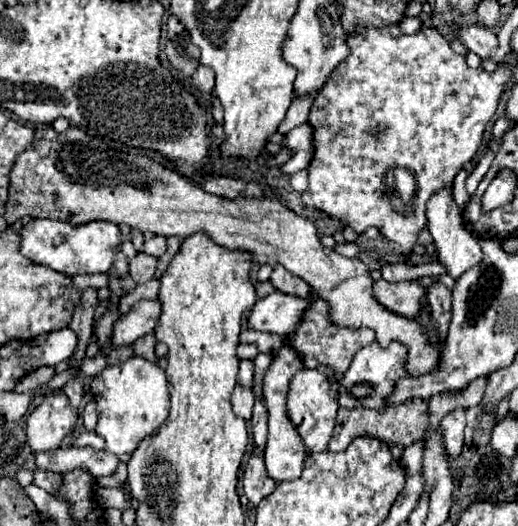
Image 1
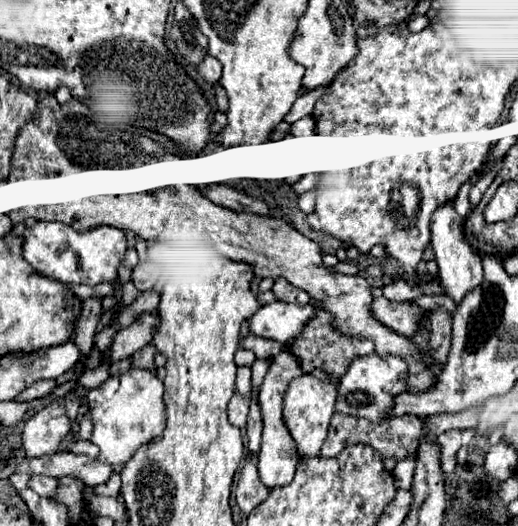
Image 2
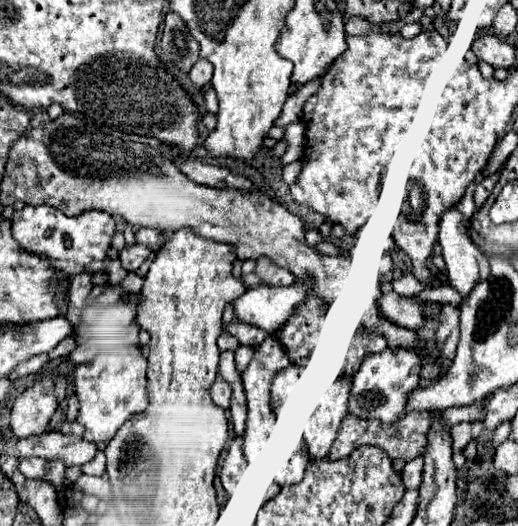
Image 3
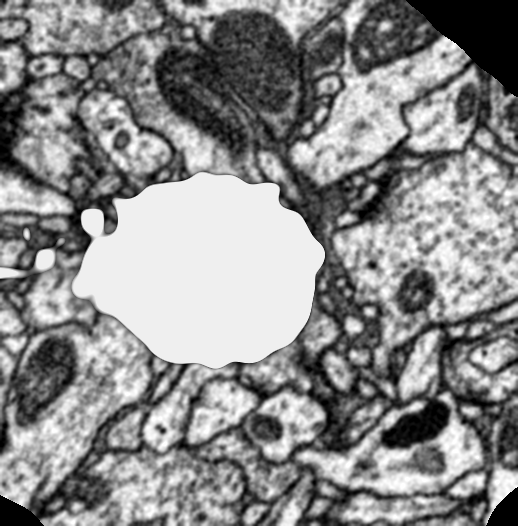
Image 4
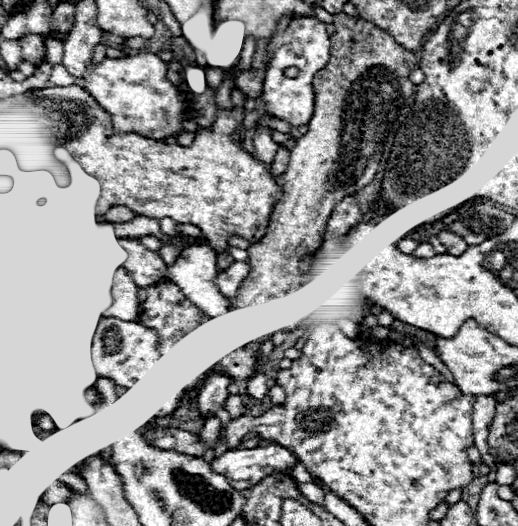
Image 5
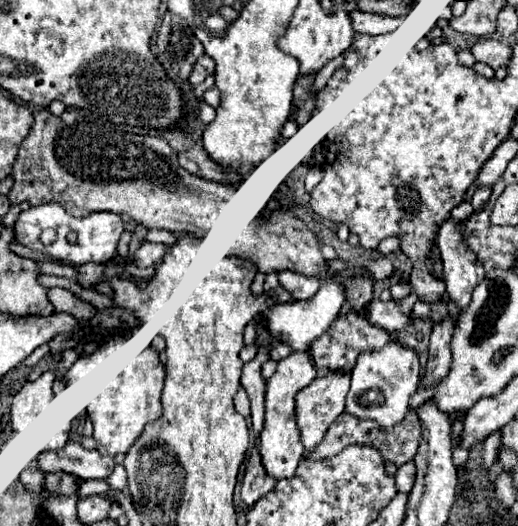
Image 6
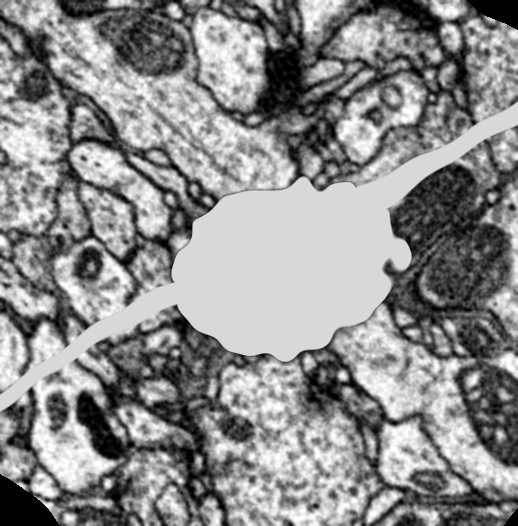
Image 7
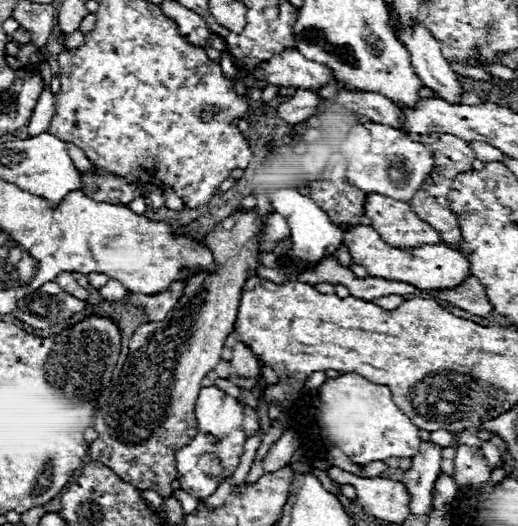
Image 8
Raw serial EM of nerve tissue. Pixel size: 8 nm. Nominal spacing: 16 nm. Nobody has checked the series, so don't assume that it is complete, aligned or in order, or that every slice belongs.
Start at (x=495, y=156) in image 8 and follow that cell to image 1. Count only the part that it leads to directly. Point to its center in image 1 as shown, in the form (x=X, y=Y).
(x=413, y=458)

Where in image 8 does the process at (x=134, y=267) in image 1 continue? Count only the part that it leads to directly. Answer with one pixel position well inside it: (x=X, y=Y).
(x=247, y=365)

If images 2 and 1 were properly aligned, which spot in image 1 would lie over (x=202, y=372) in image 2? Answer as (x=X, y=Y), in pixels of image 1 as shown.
(x=204, y=362)

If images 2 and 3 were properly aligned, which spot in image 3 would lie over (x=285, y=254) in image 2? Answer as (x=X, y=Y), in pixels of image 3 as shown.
(x=268, y=231)

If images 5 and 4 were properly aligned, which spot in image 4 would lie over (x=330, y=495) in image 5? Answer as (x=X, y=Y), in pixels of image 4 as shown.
(x=489, y=315)

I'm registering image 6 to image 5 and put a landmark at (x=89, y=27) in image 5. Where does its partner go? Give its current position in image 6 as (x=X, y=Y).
(x=65, y=455)

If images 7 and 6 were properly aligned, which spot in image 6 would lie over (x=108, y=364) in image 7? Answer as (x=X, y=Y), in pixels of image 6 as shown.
(x=434, y=341)

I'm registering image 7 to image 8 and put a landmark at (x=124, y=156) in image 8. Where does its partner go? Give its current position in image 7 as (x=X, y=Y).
(x=331, y=429)

